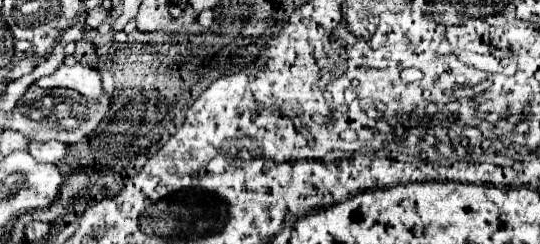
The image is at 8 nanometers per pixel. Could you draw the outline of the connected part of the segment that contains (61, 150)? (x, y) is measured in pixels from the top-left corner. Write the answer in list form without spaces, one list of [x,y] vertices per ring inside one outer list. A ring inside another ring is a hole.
[[[29,141],[29,153],[39,163],[59,163],[67,155],[67,145],[63,145],[59,141],[47,141],[47,143]]]

